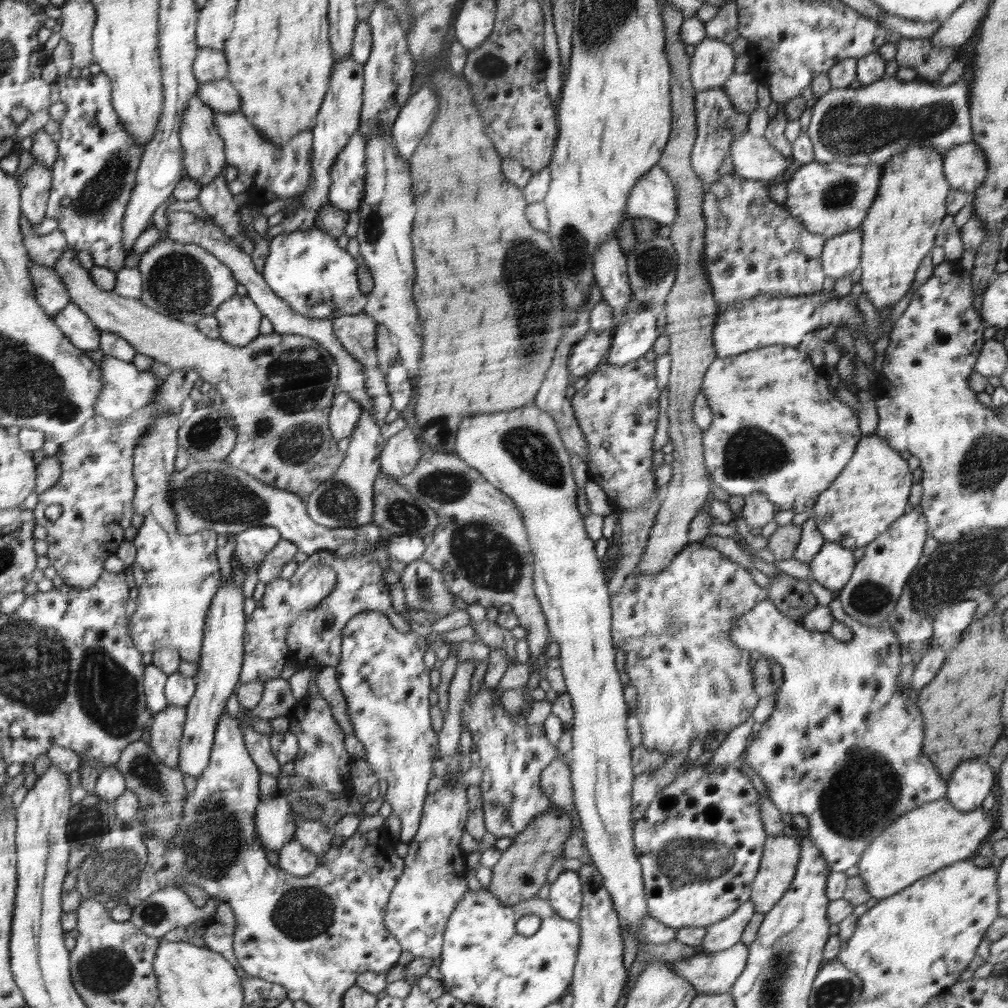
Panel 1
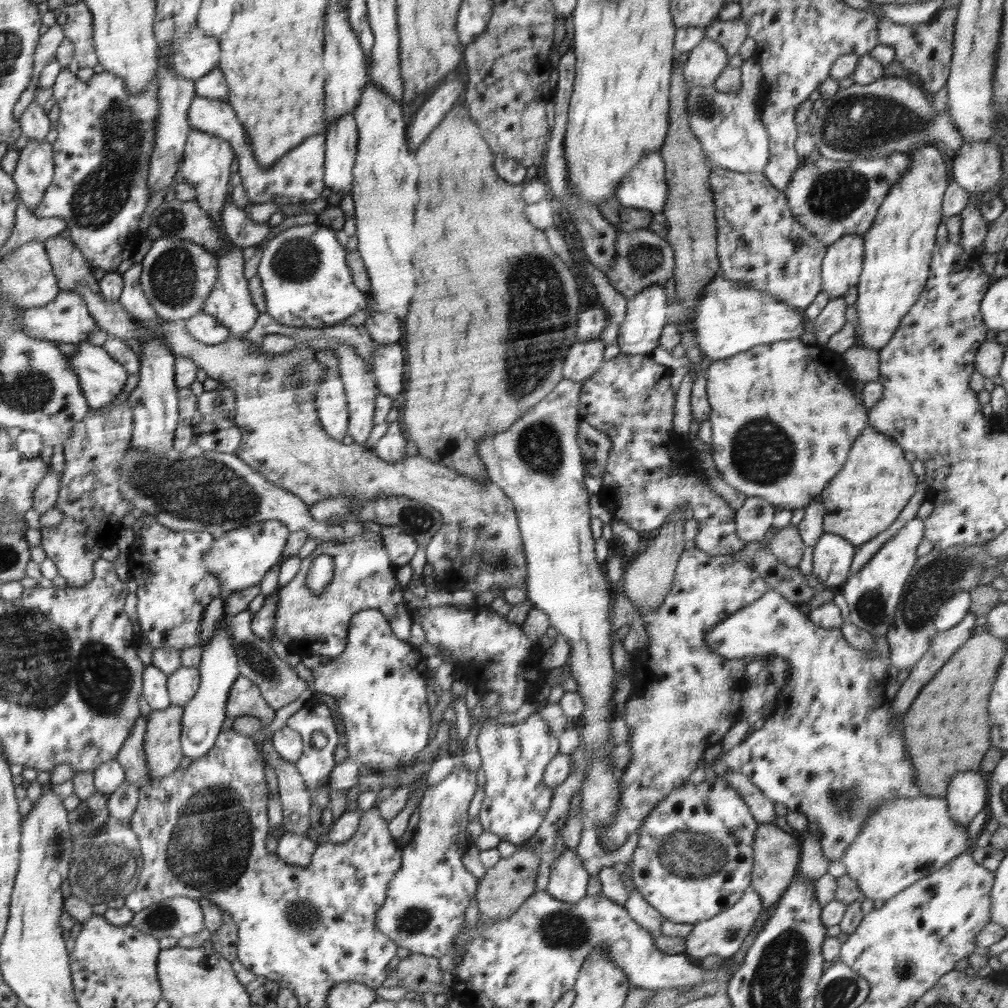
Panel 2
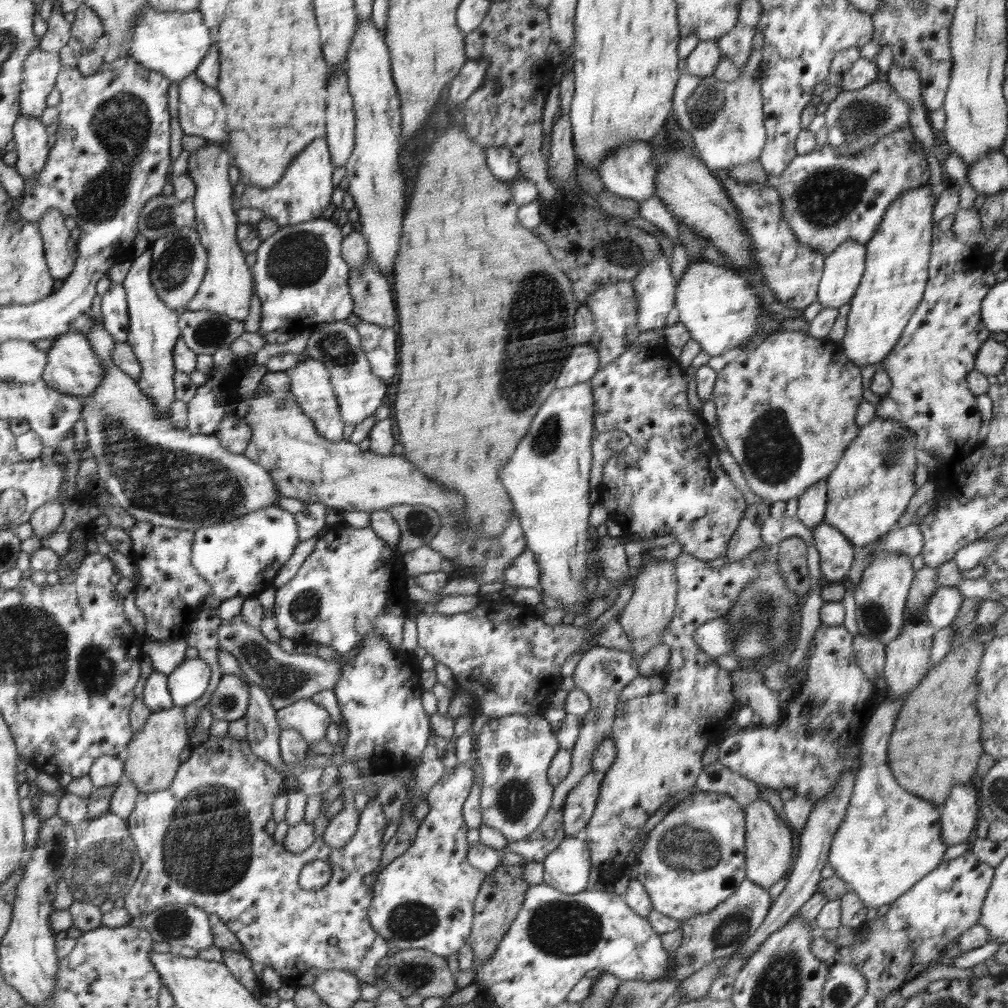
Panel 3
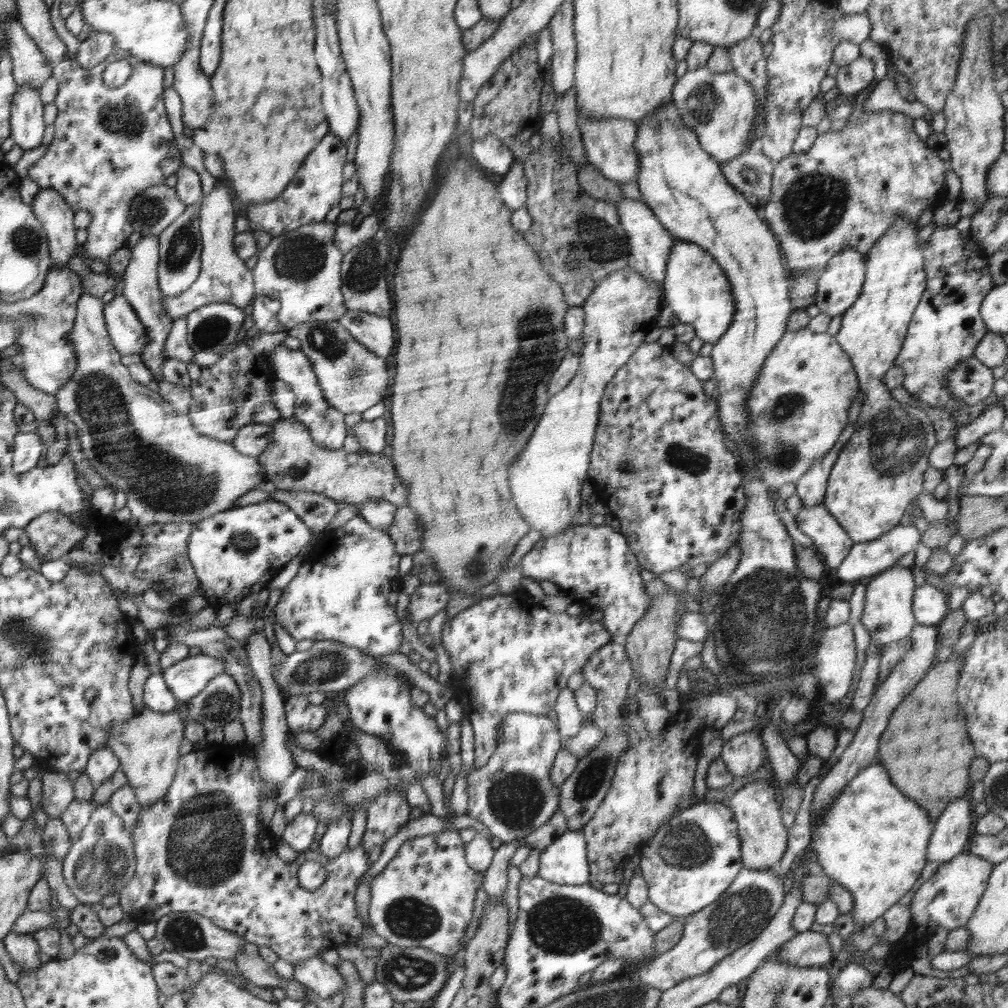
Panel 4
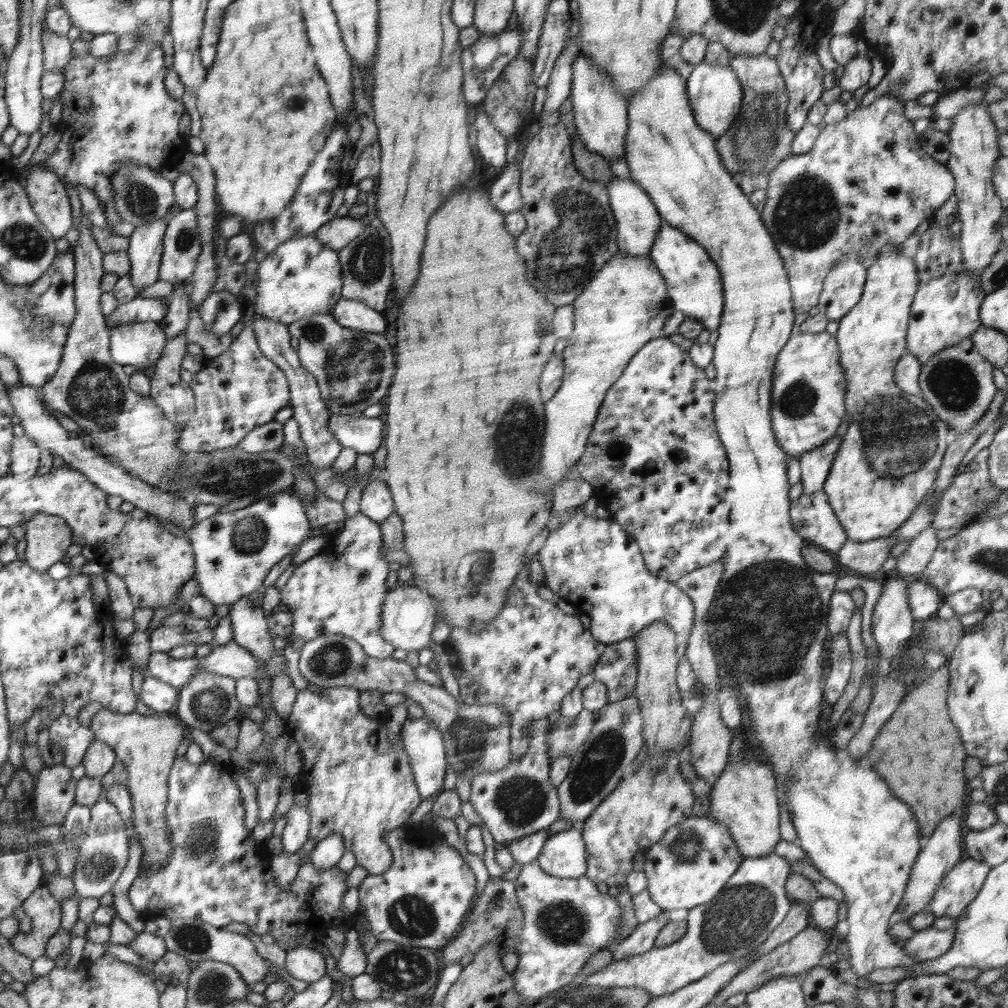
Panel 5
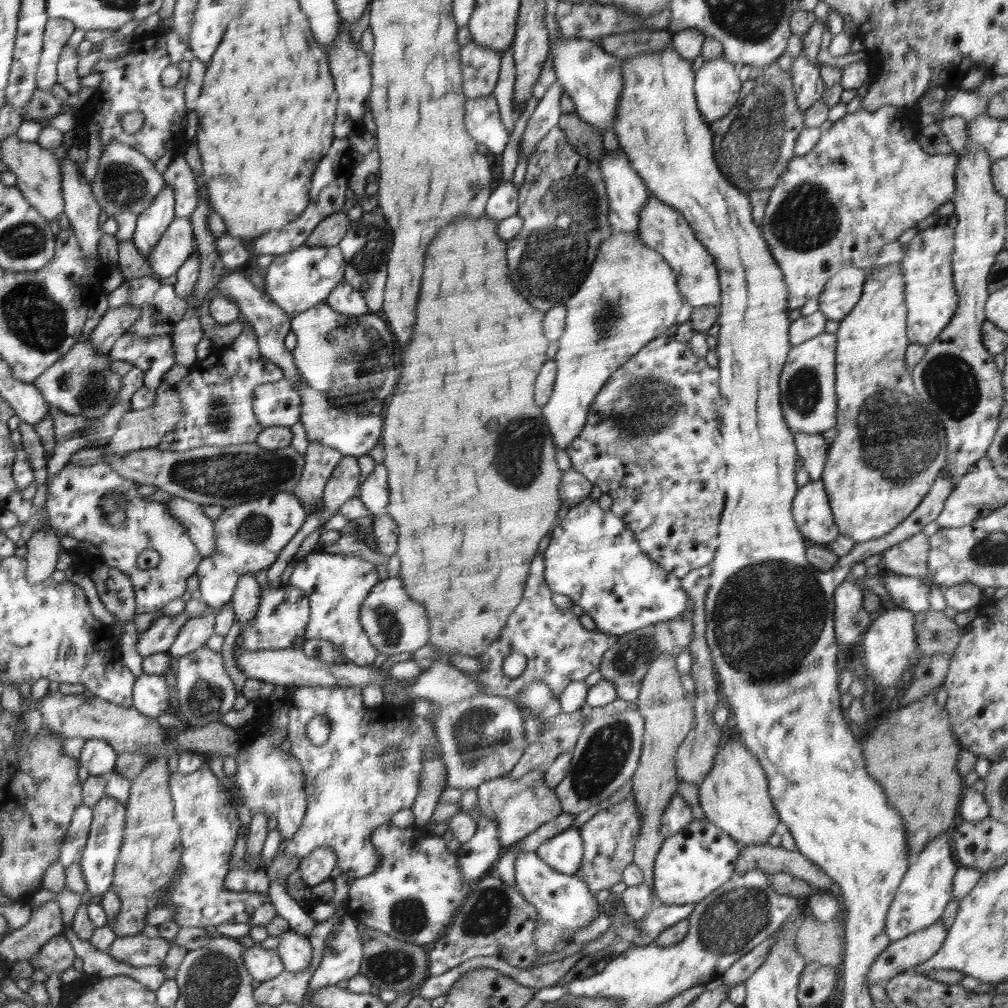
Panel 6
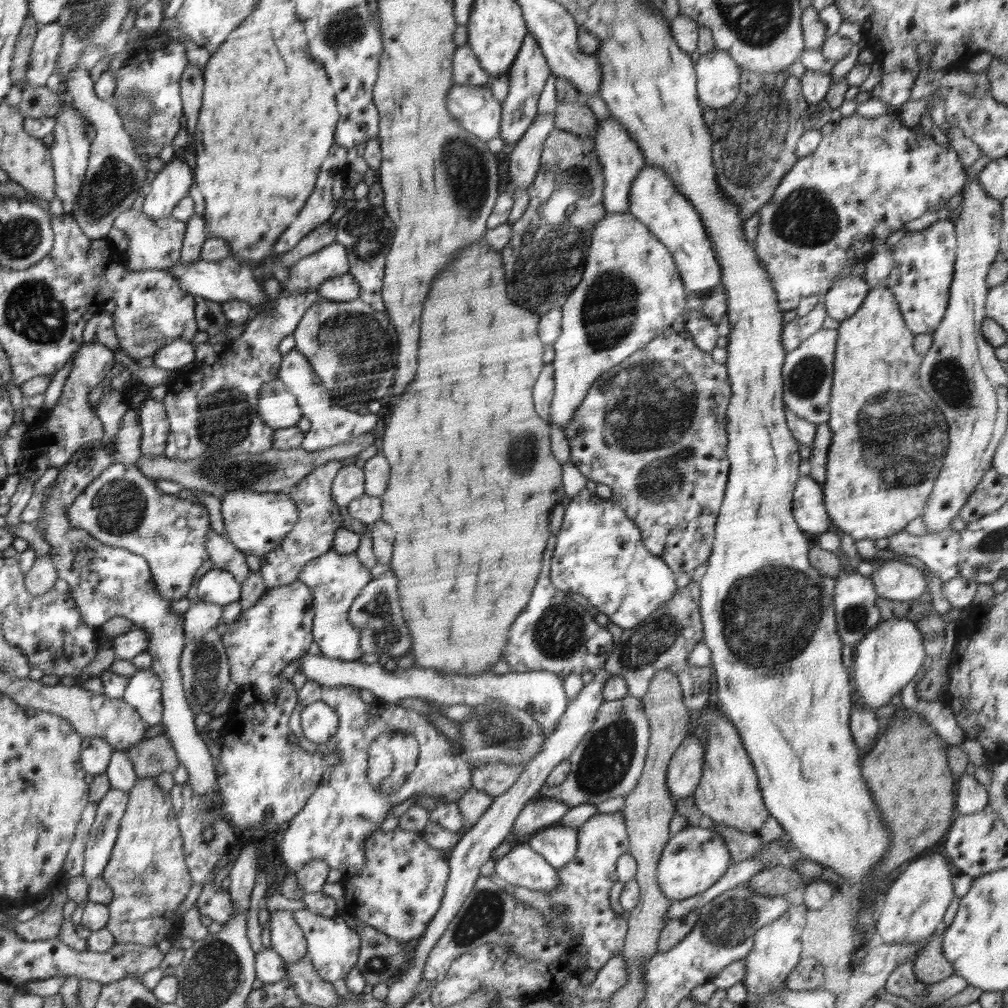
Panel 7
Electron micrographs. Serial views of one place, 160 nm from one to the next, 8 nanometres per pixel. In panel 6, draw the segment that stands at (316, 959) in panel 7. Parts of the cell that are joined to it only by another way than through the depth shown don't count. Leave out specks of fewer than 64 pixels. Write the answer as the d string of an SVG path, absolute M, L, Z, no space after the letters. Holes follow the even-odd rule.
M287 877L272 879L269 882L267 894L275 906L276 914L288 922L290 929L308 936L317 921L310 917L302 904L297 903L288 895L286 880ZM348 914L340 918L340 921L336 937L324 947L322 961L310 979L305 999L308 1003L314 991L336 985L340 980L348 980L359 973L363 944L358 933L357 921Z

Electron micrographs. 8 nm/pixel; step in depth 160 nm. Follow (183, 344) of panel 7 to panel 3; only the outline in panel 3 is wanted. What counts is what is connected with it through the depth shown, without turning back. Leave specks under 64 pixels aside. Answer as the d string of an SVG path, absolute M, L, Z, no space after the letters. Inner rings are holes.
M110 285L110 289L102 295L102 320L104 327L111 333L117 343L127 342L129 316L127 297L123 285Z

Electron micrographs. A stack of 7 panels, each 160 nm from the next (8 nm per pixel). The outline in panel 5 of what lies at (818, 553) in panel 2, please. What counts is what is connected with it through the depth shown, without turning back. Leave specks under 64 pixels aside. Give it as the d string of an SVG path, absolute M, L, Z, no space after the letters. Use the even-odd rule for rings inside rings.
M823 490L813 492L812 494L800 495L799 499L792 502L789 517L793 529L806 542L811 541L814 545L830 554L836 554L847 541L847 534L844 532L845 528L840 524L838 517L832 511L828 503L827 494Z

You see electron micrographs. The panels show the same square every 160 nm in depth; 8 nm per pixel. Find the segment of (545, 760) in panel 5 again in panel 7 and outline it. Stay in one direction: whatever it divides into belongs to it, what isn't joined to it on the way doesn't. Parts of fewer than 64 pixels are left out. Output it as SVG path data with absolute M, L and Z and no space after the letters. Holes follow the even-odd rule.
M542 797L530 799L516 817L510 835L526 841L537 831L556 824L568 811L565 802Z

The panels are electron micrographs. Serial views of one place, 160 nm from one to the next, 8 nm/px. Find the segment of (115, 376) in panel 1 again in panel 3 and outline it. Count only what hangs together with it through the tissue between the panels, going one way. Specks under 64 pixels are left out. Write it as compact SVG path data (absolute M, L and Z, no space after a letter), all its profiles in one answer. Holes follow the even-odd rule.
M69 330L55 338L54 345L47 352L47 367L43 371L44 381L60 392L80 396L90 396L103 382L104 367L100 357L94 352L88 337L79 330Z

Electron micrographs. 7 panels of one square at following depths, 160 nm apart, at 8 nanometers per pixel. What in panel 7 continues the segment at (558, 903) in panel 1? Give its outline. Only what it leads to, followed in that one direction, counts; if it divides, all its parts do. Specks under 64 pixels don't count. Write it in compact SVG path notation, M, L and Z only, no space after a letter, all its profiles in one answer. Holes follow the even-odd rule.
M553 824L531 835L526 842L548 864L560 869L576 855L577 834L576 828Z

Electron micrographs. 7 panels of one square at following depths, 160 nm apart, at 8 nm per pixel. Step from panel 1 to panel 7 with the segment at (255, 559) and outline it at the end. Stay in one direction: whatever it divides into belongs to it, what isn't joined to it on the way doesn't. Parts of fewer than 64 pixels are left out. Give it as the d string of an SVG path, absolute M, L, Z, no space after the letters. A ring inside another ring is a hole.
M233 490L221 500L225 538L241 553L262 557L280 546L299 520L299 507L287 492ZM214 566L200 579L197 587L199 601L221 604L223 607L240 600L241 583L230 572Z

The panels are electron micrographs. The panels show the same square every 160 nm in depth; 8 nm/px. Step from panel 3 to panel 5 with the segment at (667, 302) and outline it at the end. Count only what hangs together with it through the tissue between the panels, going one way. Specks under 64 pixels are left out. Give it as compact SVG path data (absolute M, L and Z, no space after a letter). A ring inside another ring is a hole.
M613 176L611 183L607 185L607 191L609 192L609 205L616 223L618 250L632 257L648 257L663 221L652 202L652 198L631 178Z

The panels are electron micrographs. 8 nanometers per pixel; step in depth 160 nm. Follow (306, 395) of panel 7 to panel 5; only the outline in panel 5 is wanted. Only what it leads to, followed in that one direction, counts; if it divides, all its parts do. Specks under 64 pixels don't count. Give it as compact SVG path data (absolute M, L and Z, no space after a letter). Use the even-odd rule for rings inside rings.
M332 414L330 427L343 448L354 449L358 454L376 453L382 447L384 424L378 417Z

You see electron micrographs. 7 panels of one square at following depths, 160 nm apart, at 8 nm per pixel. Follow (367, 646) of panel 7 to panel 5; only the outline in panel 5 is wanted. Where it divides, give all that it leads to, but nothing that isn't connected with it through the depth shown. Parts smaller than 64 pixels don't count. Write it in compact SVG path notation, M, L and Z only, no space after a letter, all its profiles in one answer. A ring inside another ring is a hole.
M406 582L400 583L395 589L389 589L381 606L383 625L380 634L382 638L393 644L396 649L420 651L422 648L428 648L432 642L434 620L438 615L432 599L428 593Z

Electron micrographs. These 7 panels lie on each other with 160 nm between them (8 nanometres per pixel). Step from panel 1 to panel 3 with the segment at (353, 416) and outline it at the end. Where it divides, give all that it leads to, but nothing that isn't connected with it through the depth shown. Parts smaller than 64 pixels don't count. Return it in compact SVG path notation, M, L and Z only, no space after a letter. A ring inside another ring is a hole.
M305 354L302 356L302 361L288 372L289 380L291 381L291 393L293 394L294 400L299 403L304 414L307 414L308 418L313 420L316 430L324 438L332 442L342 441L344 440L342 433L345 423L342 419L342 411L335 395L335 389L331 383L331 374L322 362L317 362Z

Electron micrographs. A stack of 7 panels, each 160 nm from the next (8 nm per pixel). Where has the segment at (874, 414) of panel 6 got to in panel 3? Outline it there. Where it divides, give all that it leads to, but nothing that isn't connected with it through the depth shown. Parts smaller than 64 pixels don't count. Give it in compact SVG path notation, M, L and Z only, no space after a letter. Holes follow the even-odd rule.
M930 183L905 190L886 209L876 234L865 245L864 275L850 302L847 331L841 342L844 354L855 366L879 367L922 301L929 276L935 204ZM872 419L861 426L846 456L827 476L827 502L823 520L836 527L855 546L870 544L895 528L915 493L915 436L895 420Z

